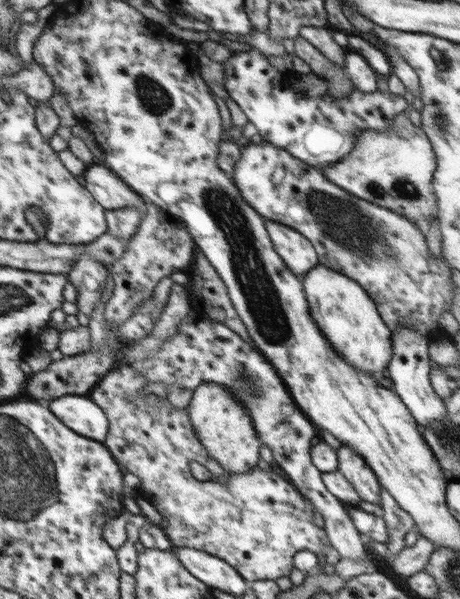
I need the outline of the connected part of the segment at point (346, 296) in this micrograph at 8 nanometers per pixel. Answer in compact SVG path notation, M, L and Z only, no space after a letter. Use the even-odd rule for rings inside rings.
M318 265L302 277L312 319L331 343L336 356L364 374L386 373L392 360L394 336L370 293L350 276Z

